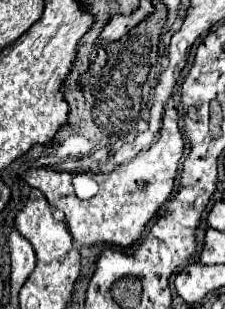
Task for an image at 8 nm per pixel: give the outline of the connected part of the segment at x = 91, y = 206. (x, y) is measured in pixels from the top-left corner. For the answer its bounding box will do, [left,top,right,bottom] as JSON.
[21,107,183,247]

